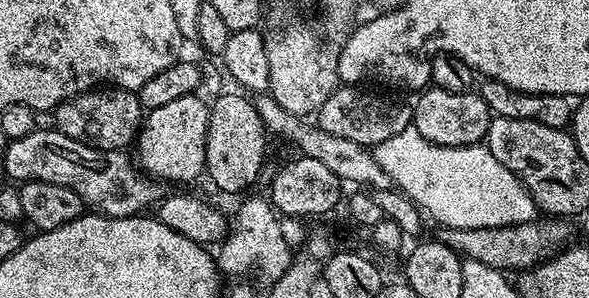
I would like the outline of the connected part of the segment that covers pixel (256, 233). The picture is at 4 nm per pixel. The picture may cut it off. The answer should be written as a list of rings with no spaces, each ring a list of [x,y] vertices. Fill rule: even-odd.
[[[250,198],[244,201],[237,214],[236,218],[233,217],[232,225],[226,239],[219,245],[219,252],[216,252],[216,263],[219,271],[223,274],[242,274],[248,268],[256,266],[262,275],[266,276],[267,281],[273,282],[279,280],[284,276],[284,271],[288,270],[288,266],[294,257],[294,250],[286,244],[286,239],[283,237],[280,229],[279,213],[275,210],[273,203],[262,198]]]

